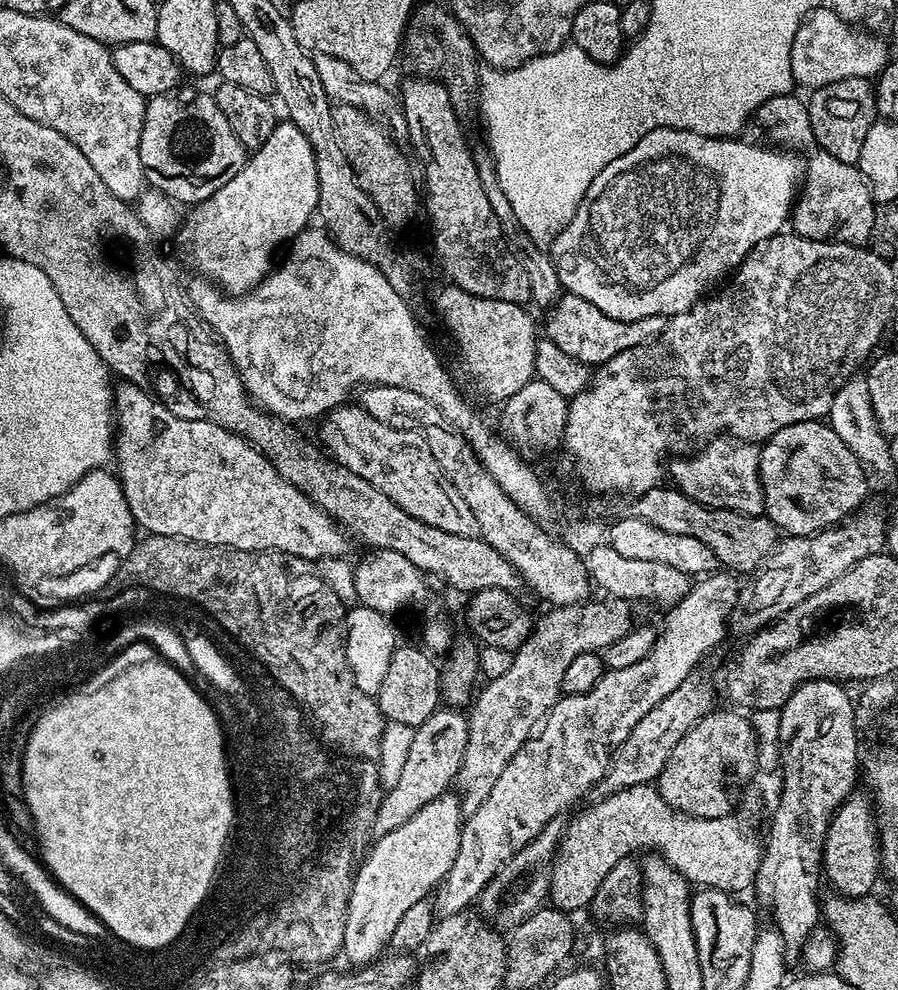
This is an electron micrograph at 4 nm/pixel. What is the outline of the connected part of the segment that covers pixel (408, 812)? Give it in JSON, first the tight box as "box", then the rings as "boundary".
{"box":[376,706,468,833],"boundary":[[[441,706],[415,730],[410,755],[406,757],[402,769],[402,778],[398,778],[398,786],[385,791],[376,818],[377,833],[390,832],[402,826],[402,822],[414,818],[414,814],[418,814],[422,806],[434,802],[434,798],[445,795],[455,785],[456,775],[460,773],[468,741],[468,718],[463,711],[452,706]]]}

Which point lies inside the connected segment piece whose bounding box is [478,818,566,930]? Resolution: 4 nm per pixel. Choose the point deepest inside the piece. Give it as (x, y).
(524, 884)

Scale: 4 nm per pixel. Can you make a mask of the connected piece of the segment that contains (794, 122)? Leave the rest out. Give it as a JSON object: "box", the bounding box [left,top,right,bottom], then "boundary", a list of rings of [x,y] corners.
{"box":[754,94,877,245],"boundary":[[[796,94],[775,96],[762,106],[758,106],[758,110],[754,114],[754,120],[755,123],[760,123],[768,131],[769,138],[773,140],[769,141],[773,145],[783,146],[788,150],[799,150],[801,153],[809,151],[808,156],[806,155],[802,187],[798,193],[796,203],[792,205],[791,231],[798,236],[805,236],[811,240],[833,240],[835,244],[867,245],[872,238],[877,203],[870,194],[866,178],[860,173],[860,169],[855,164],[838,162],[838,158],[834,158],[834,154],[826,154],[826,150],[816,147],[814,130],[810,126],[807,103],[803,99],[799,100]]]}

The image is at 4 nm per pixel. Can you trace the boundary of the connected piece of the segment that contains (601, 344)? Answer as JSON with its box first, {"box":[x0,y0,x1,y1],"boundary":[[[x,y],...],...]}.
{"box":[547,294,666,366],"boundary":[[[564,294],[554,308],[547,313],[547,339],[554,342],[565,354],[589,366],[605,364],[614,354],[622,354],[622,350],[630,350],[630,346],[642,346],[648,340],[655,340],[662,334],[666,323],[665,317],[651,316],[641,320],[619,320],[610,318],[610,314],[602,314],[594,302],[586,302],[586,298],[578,298]]]}

